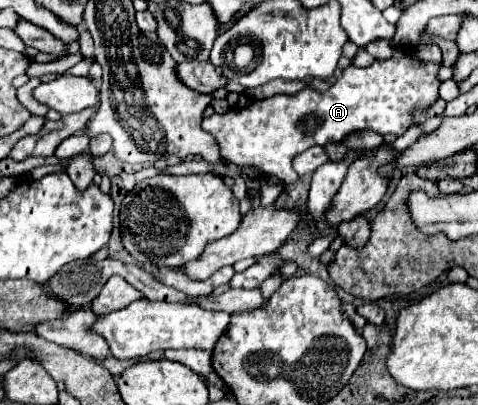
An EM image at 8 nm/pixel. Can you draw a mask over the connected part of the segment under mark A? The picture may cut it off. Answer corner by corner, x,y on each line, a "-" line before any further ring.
397,49
387,61
373,61
365,69
347,67
331,89
315,91
301,89
295,95
273,95
261,101
251,101
243,109
213,113
203,119
203,131
217,139
221,159
237,167
251,167
261,175
275,175
285,185
297,183
299,175
291,167
295,155
301,155
313,145
339,143
347,135
363,129
373,129
381,135
403,135
413,125
411,111
427,107
439,99
437,63
421,63
409,51

